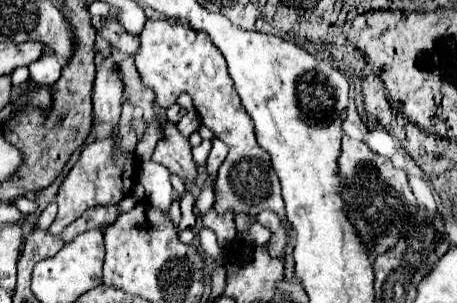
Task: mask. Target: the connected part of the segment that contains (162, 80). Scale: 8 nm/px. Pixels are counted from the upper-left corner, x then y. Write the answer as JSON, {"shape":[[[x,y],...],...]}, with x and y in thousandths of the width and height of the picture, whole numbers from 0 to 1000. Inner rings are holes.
{"shape":[[[319,69],[315,102],[306,109],[306,168],[298,168],[293,208],[306,241],[315,287],[341,300],[341,353],[368,360],[385,340],[398,307],[411,307],[425,333],[425,353],[442,406],[499,479],[499,512],[477,558],[473,584],[473,663],[468,696],[490,703],[569,703],[600,696],[621,756],[626,756],[626,861],[621,861],[621,921],[643,921],[643,762],[621,723],[621,663],[613,644],[613,597],[586,525],[586,505],[560,472],[556,406],[534,366],[525,320],[516,314],[512,274],[495,234],[495,201],[486,175],[473,168],[451,109],[425,102],[403,69]]]}

